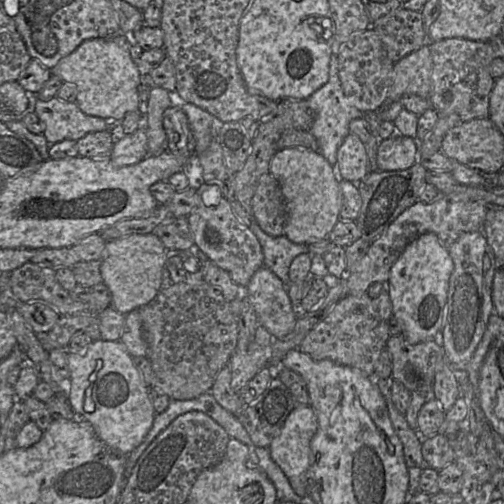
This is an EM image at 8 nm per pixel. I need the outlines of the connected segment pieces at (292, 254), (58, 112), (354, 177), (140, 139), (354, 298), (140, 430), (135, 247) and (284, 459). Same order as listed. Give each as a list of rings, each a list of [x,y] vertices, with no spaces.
[[[252,215],[252,223],[249,226],[258,238],[264,257],[264,266],[274,272],[288,288],[289,267],[292,260],[299,254],[308,253],[308,244],[296,244],[285,235],[271,236],[265,233]]]
[[[26,91],[28,98],[27,113],[35,112],[44,125],[43,135],[49,144],[54,144],[65,139],[78,140],[87,133],[107,129],[106,120],[84,113],[75,102],[66,102],[56,96],[43,101],[37,98],[37,93]]]
[[[349,133],[336,153],[336,163],[342,180],[358,184],[368,174],[366,145],[353,133]]]
[[[147,115],[140,118],[138,128],[131,134],[125,135],[113,143],[108,156],[117,167],[138,163],[148,155]]]
[[[387,281],[387,285],[376,298],[371,298],[365,292],[340,299],[329,314],[308,332],[298,349],[316,361],[329,359],[373,377],[381,351],[390,338],[389,322],[392,316],[393,306]]]
[[[96,340],[85,351],[69,353],[70,392],[68,402],[94,427],[98,438],[115,453],[128,455],[150,431],[156,412],[149,388],[134,365],[125,345],[117,341]]]
[[[152,232],[133,234],[108,240],[100,259],[100,272],[103,283],[109,288],[111,306],[126,316],[154,299],[162,288],[162,271],[166,260],[166,251],[162,241]]]
[[[297,404],[287,416],[280,432],[268,449],[273,461],[282,469],[298,496],[306,496],[306,474],[311,466],[311,440],[318,428],[315,411],[309,404]]]

